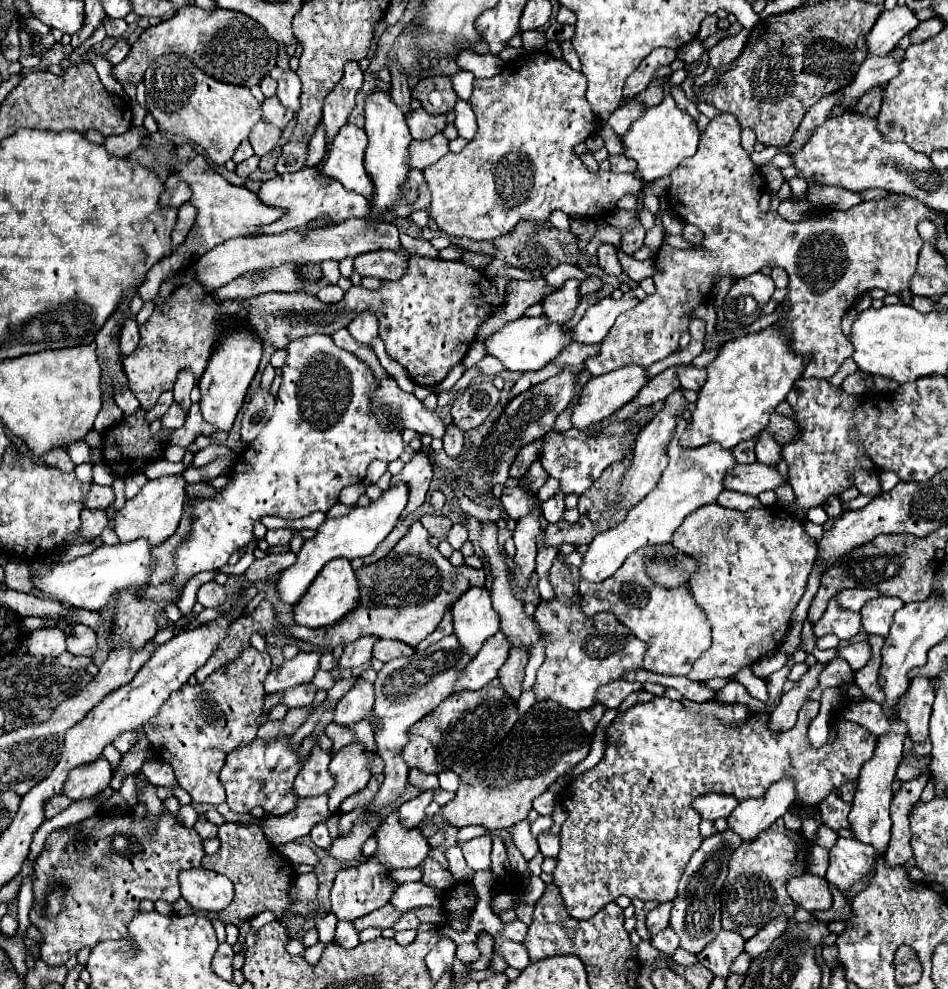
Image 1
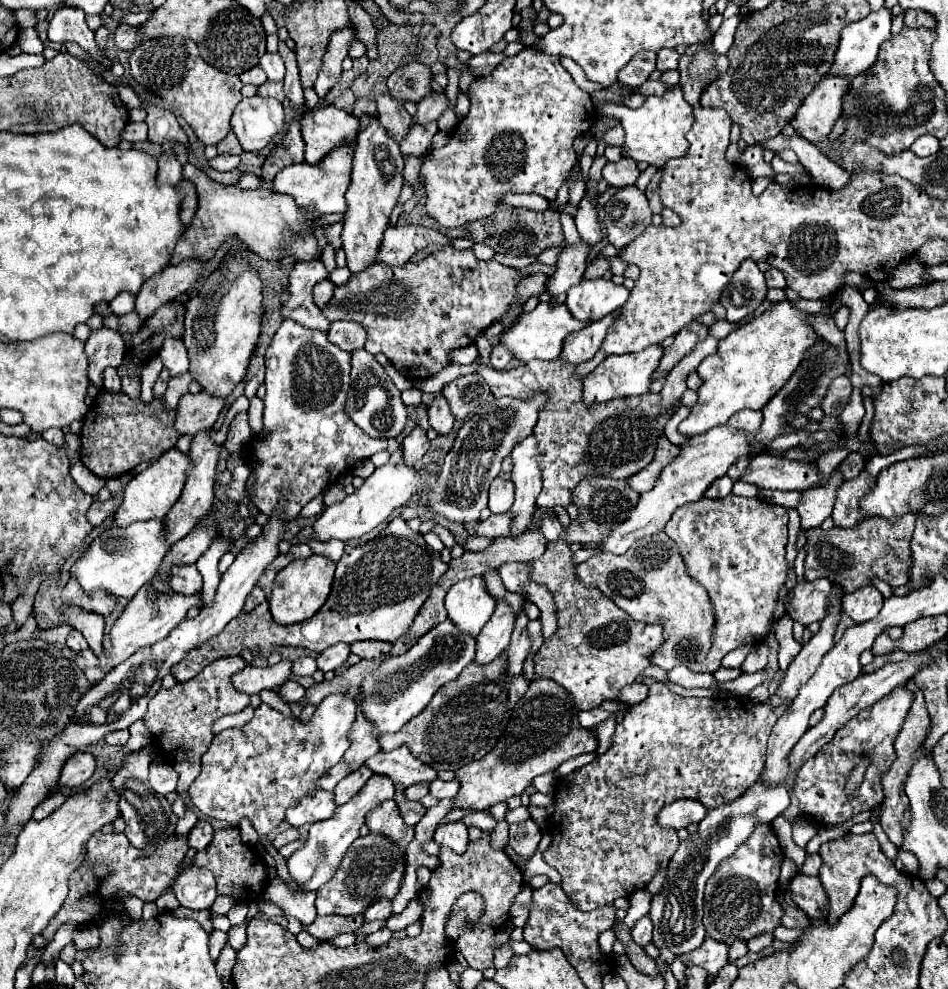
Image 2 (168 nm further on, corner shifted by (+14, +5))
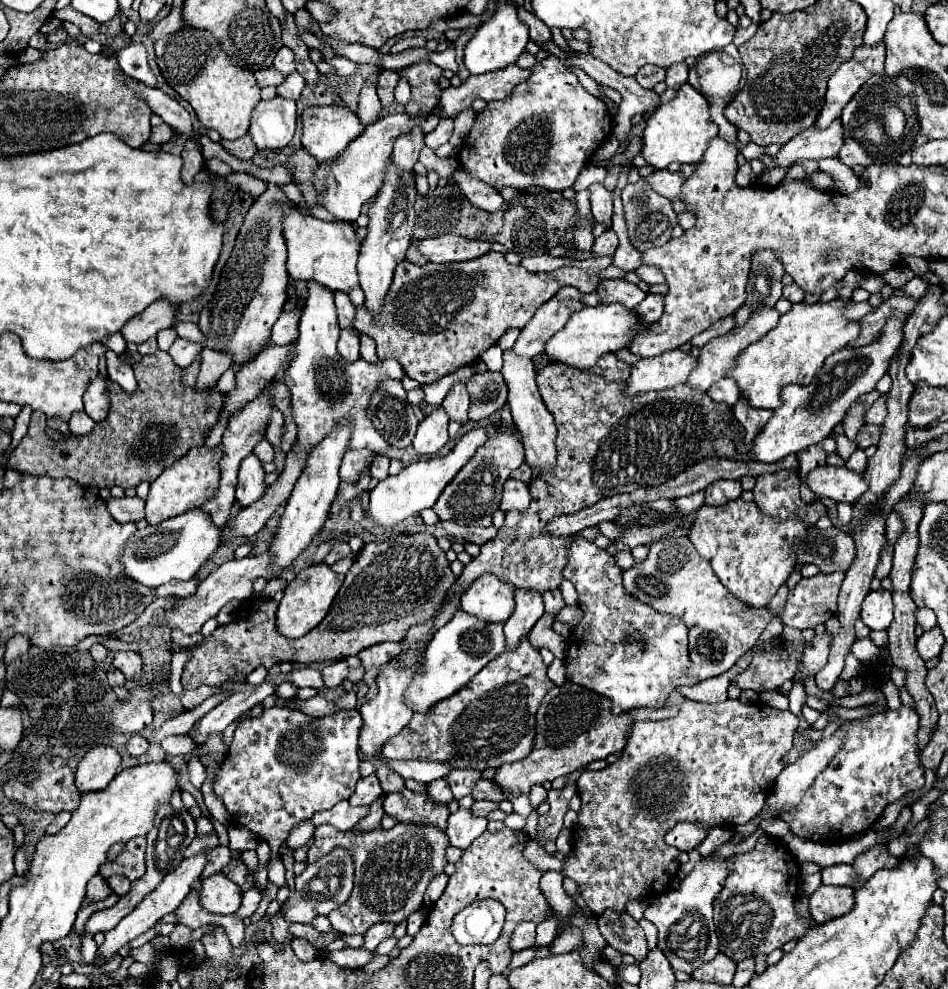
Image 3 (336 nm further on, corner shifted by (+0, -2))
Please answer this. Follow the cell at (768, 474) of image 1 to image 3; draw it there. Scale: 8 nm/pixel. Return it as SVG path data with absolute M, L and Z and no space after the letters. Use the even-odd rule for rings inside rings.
M823 465L807 475L807 485L815 495L825 495L833 501L855 503L865 491L867 481L863 475L849 471L847 467Z

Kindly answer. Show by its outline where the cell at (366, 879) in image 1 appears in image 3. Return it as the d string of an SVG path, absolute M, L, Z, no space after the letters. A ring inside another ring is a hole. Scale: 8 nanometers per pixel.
M397 823L389 831L383 827L373 831L335 831L331 825L319 825L305 863L311 865L335 847L351 851L355 863L355 887L349 903L331 911L327 919L333 929L343 935L365 935L365 931L375 923L399 925L409 917L409 913L421 909L427 885L433 877L443 873L443 867L447 865L445 851L449 839L445 831L435 825Z

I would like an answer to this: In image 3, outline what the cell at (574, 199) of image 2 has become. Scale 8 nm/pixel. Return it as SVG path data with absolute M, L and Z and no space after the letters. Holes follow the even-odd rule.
M579 227L579 231L575 231L575 245L579 251L591 251L593 241L595 241L595 237L589 227Z

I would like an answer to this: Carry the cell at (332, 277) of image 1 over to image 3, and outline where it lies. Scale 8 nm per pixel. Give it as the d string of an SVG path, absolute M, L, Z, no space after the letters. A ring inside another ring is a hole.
M293 309L293 311L289 311L289 313L281 313L281 317L277 319L277 323L273 325L271 339L261 347L261 351L267 349L267 347L273 347L273 345L287 345L287 343L293 343L293 341L297 339L299 315L301 315L299 309Z

